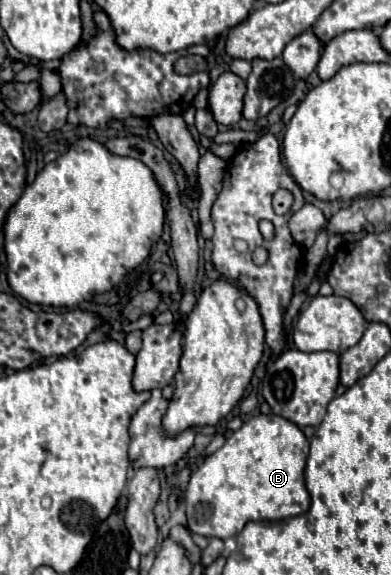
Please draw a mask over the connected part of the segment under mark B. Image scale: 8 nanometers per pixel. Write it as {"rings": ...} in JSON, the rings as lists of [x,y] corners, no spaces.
{"rings":[[[277,414],[249,418],[191,474],[185,494],[189,528],[223,540],[243,530],[249,520],[283,520],[305,514],[311,504],[305,488],[307,454],[309,440],[291,420]]]}

